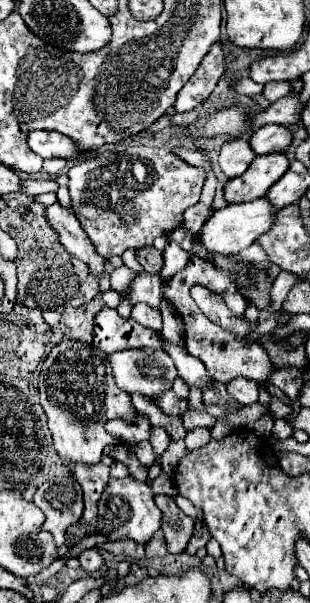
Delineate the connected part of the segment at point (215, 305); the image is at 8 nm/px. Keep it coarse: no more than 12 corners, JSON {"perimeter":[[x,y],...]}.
{"perimeter":[[193,286],[201,312],[215,324],[249,334],[243,318],[235,316],[215,292]]}

